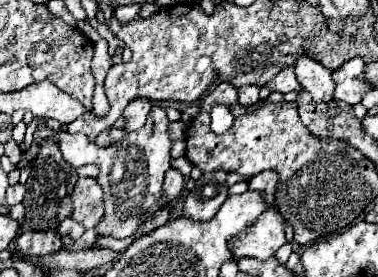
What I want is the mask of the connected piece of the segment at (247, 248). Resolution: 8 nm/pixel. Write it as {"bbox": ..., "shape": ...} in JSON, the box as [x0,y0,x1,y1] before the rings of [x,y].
{"bbox":[229,207,285,259],"shape":[[[269,207],[261,217],[241,233],[241,237],[235,237],[229,243],[229,249],[233,249],[233,257],[255,257],[255,259],[267,259],[277,253],[281,245],[285,245],[285,231],[283,231],[283,217]]]}

